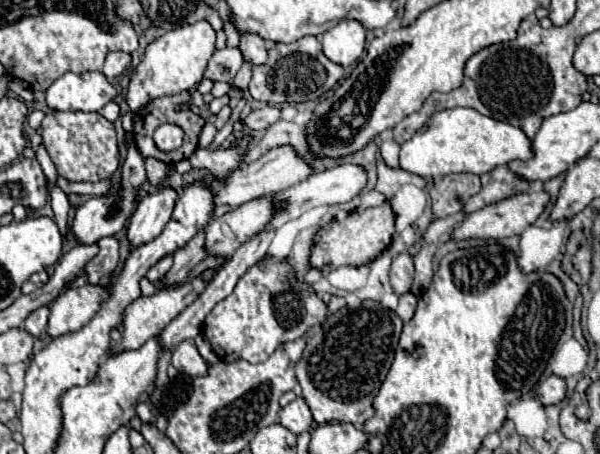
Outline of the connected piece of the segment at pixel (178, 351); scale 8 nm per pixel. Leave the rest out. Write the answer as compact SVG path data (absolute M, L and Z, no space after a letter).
M184 340L174 348L172 354L172 364L178 368L182 374L188 376L206 376L208 374L208 362L198 354L196 346L190 340Z

